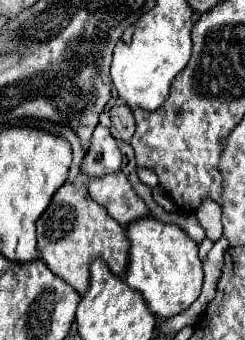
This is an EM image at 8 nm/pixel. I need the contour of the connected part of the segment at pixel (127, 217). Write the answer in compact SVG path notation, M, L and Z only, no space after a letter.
M123 171L109 173L89 181L89 195L93 201L103 205L107 213L121 225L129 225L137 219L149 217L151 211L145 201L133 191Z

